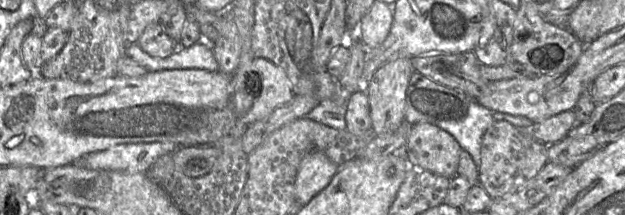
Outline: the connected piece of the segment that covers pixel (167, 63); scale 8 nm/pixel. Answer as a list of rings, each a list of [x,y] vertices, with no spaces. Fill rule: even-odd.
[[[201,41],[190,47],[180,47],[166,58],[152,57],[137,42],[128,44],[125,55],[132,58],[149,72],[174,69],[202,69],[218,71],[218,63],[208,43]]]

